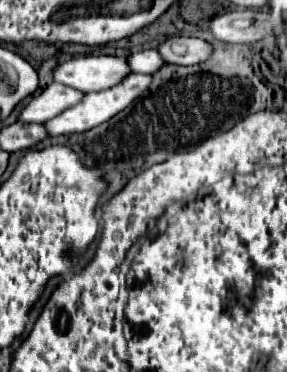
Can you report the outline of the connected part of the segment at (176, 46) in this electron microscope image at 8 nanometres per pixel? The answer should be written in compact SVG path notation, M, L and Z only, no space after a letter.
M169 37L157 45L157 51L165 63L197 65L209 57L211 45L193 37Z

